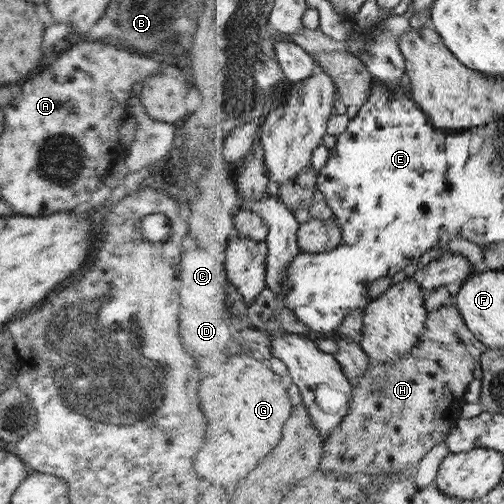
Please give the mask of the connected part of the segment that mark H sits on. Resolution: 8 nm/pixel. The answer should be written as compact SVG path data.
M456 301L430 312L423 339L406 358L393 362L377 362L372 359L364 376L352 378L355 399L352 401L350 414L325 442L320 472L376 476L400 471L415 473L428 453L448 440L451 430L457 425L460 408L464 404L462 398L468 384L474 380L474 368L484 352L486 346L467 328Z

